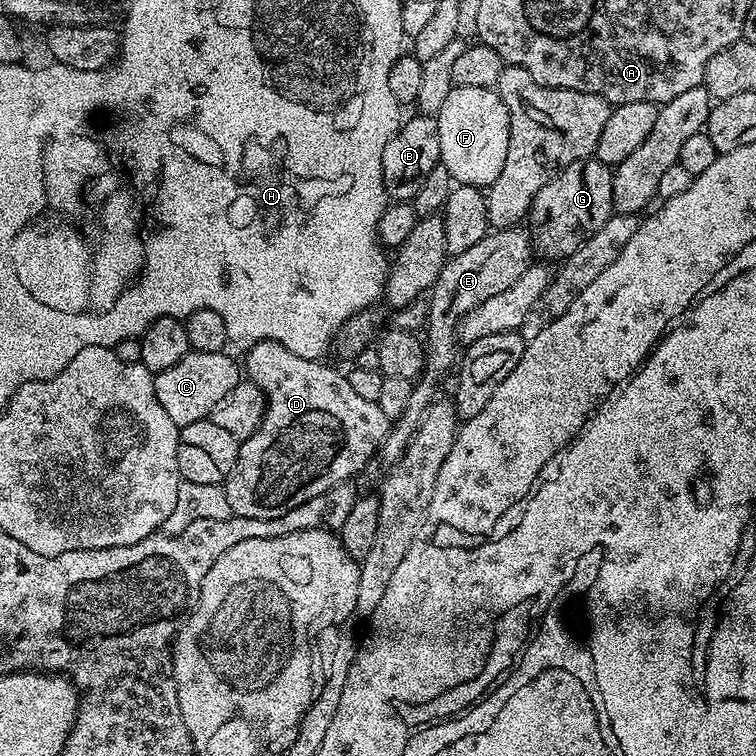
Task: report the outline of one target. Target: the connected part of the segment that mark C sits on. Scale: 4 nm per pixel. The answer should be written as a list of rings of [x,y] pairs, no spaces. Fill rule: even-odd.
[[[189,350],[182,358],[182,362],[174,362],[170,370],[155,373],[154,390],[158,394],[158,402],[162,402],[162,410],[166,410],[170,422],[174,422],[177,428],[182,429],[190,422],[209,419],[212,411],[218,406],[218,402],[222,402],[222,398],[226,398],[226,394],[230,394],[230,390],[234,390],[234,386],[241,380],[241,365],[237,361],[235,364],[228,355],[227,351],[194,352]]]

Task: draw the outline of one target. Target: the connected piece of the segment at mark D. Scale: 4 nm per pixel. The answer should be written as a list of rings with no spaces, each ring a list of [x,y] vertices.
[[[269,340],[253,344],[245,356],[248,357],[242,360],[243,371],[268,397],[268,409],[258,430],[254,430],[250,438],[239,441],[236,465],[222,487],[234,516],[273,520],[286,514],[286,510],[302,506],[302,502],[310,502],[310,498],[318,498],[318,494],[330,491],[334,485],[351,481],[351,476],[362,471],[368,459],[381,451],[390,422],[375,400],[359,396],[350,387],[347,375],[324,364],[323,359],[311,360],[290,354],[286,346]]]

